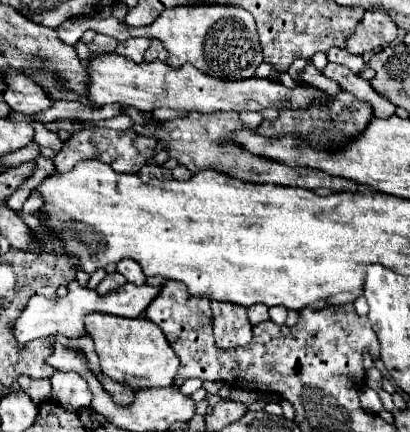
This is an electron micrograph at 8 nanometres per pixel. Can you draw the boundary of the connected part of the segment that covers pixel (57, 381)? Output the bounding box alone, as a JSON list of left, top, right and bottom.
[52,373,92,411]

